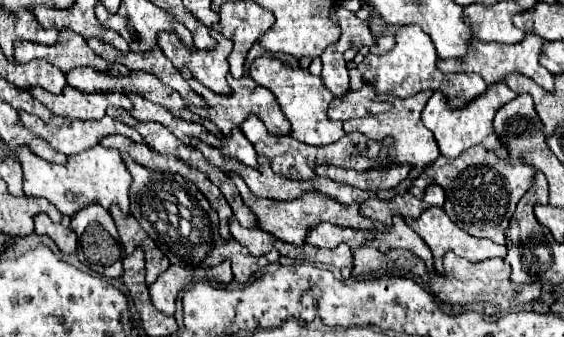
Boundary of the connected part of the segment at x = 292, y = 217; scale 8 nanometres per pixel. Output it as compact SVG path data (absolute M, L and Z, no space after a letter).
M227 173L233 181L235 181L235 185L237 185L237 189L239 189L239 193L241 193L241 197L243 197L243 201L247 203L247 207L255 213L255 217L257 217L257 227L259 229L263 229L263 231L267 231L267 233L271 233L275 239L281 239L281 241L285 241L285 243L293 243L293 245L303 245L305 243L305 233L315 225L315 223L321 223L321 221L331 221L331 223L335 223L335 225L343 225L343 227L355 227L355 229L375 229L375 225L373 225L373 221L369 221L369 219L365 219L365 217L361 217L359 215L359 207L357 205L341 205L339 201L335 201L335 199L331 199L331 197L327 197L325 193L319 193L319 191L307 191L305 195L301 195L299 199L293 199L293 201L275 201L275 199L261 199L261 197L255 197L251 191L249 191L249 187L245 185L245 181L237 175L237 173Z

